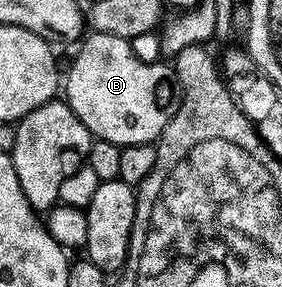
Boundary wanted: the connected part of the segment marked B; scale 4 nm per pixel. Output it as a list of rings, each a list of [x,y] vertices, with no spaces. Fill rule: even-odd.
[[[92,33],[79,47],[68,75],[66,71],[62,91],[68,94],[68,108],[79,117],[82,125],[86,125],[95,138],[118,143],[121,147],[159,140],[174,113],[178,113],[180,86],[175,70],[169,64],[167,67],[164,63],[139,59],[132,48],[135,46],[122,37]]]

